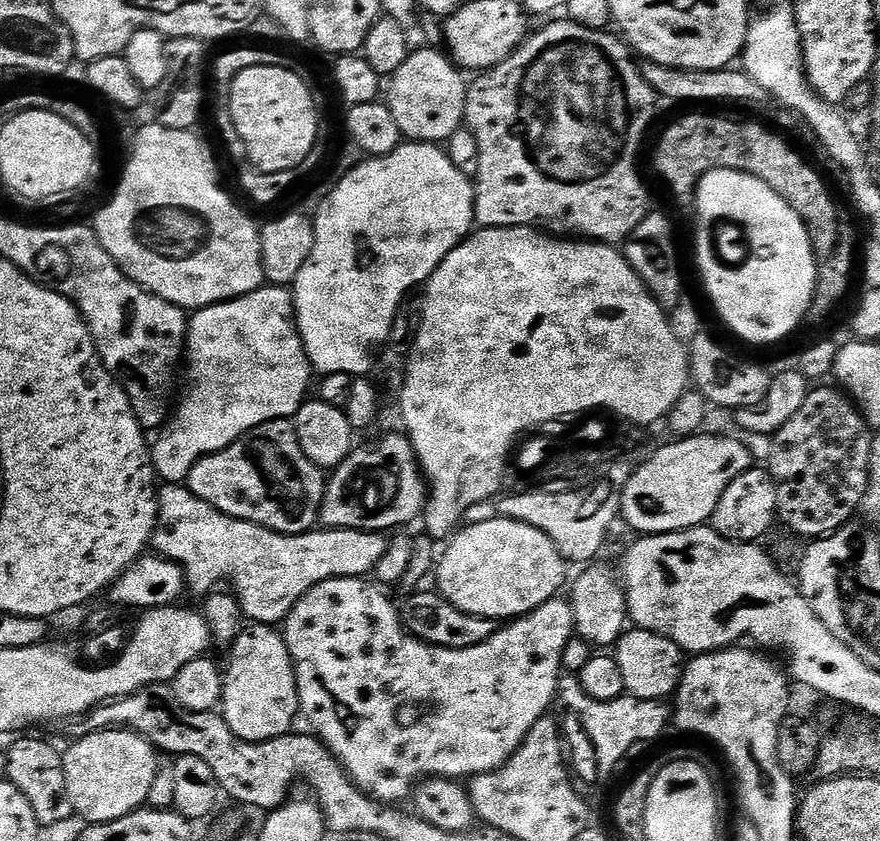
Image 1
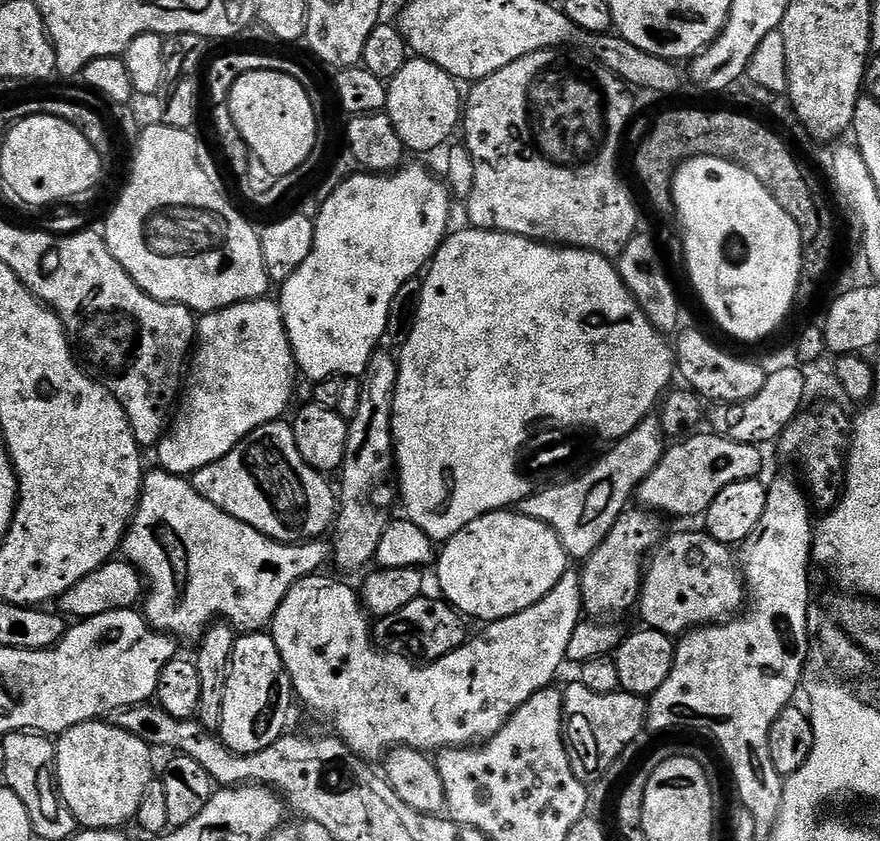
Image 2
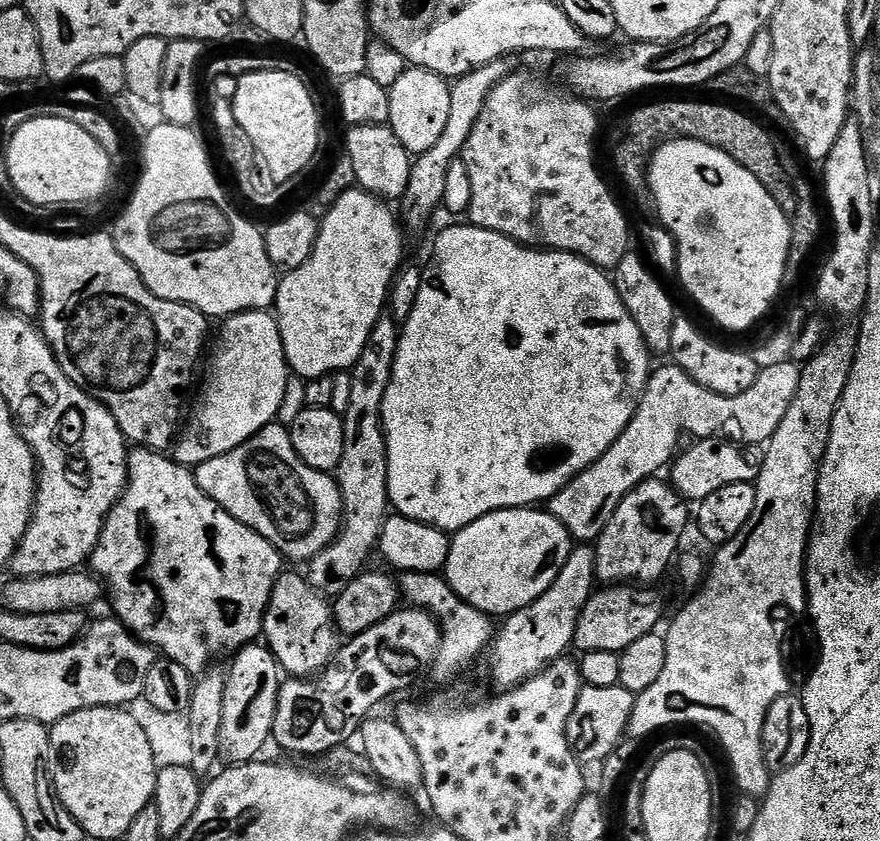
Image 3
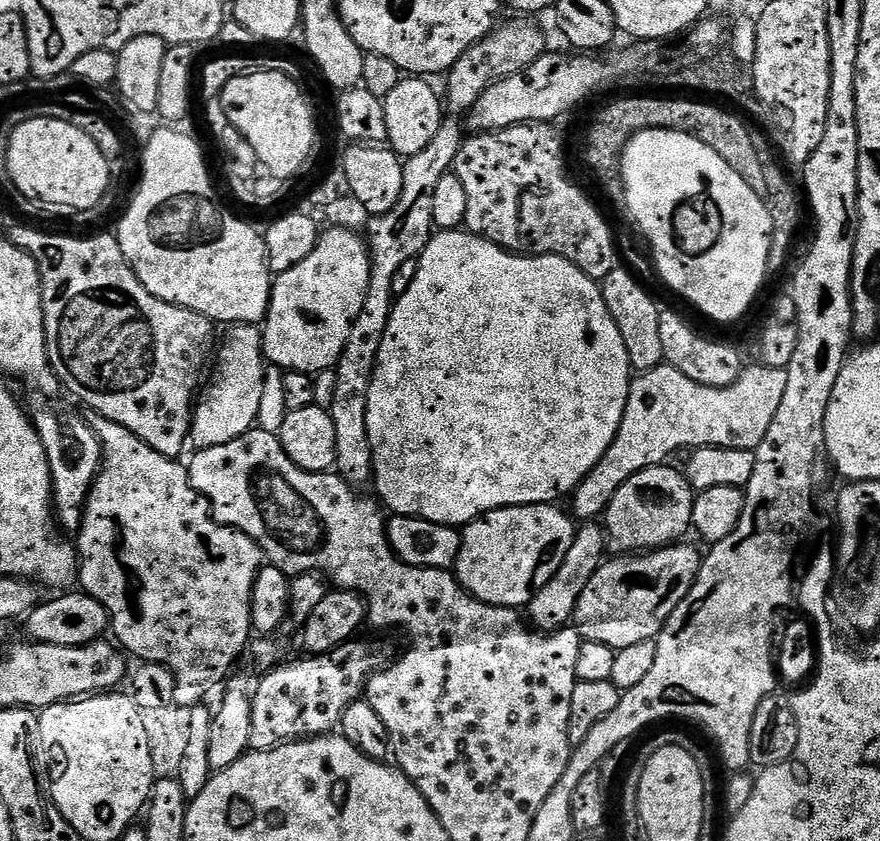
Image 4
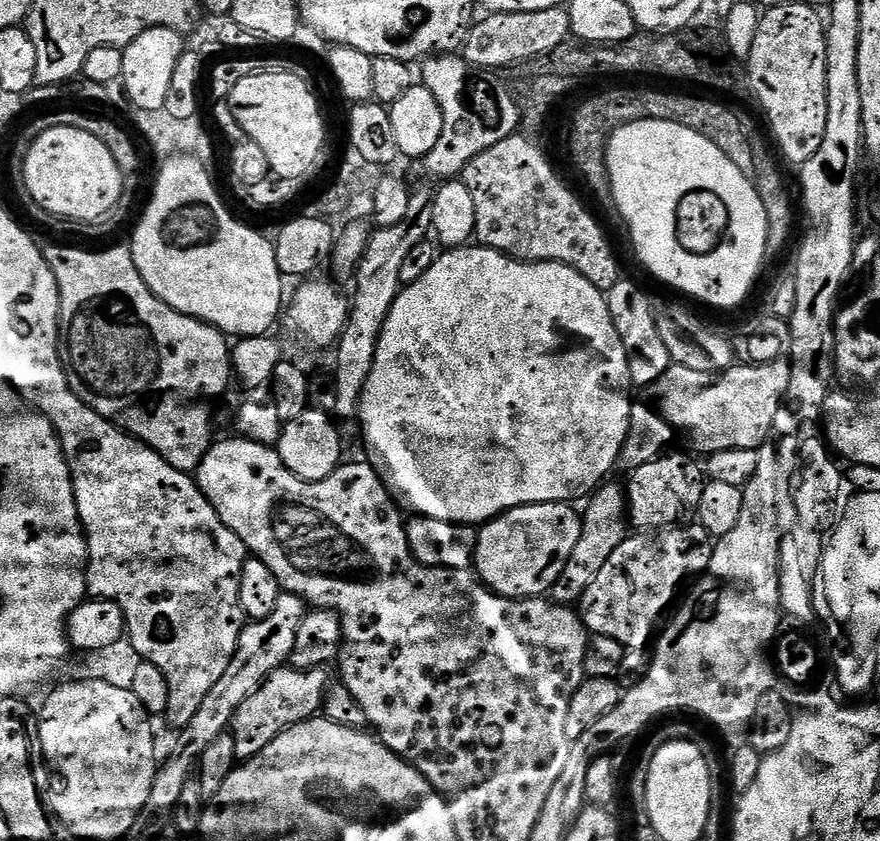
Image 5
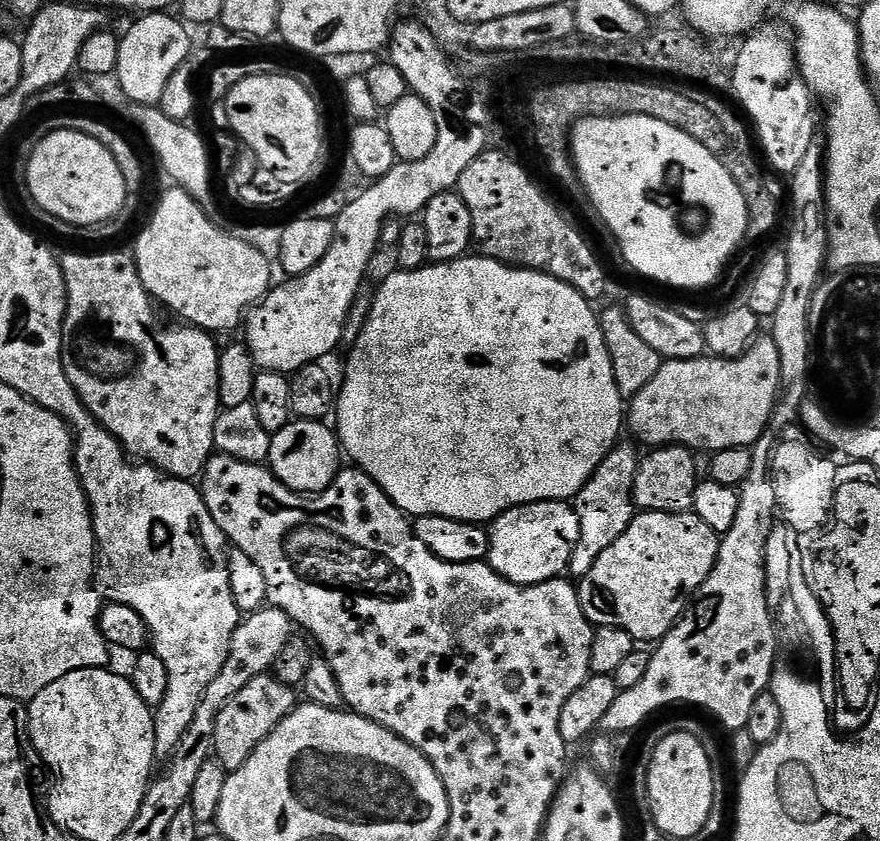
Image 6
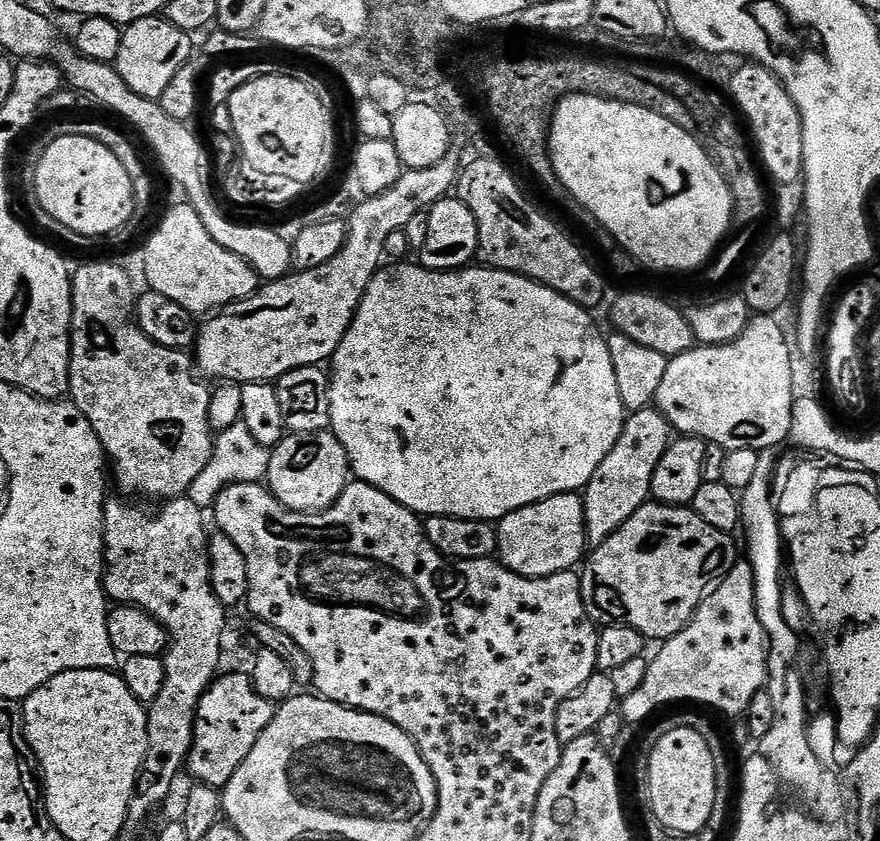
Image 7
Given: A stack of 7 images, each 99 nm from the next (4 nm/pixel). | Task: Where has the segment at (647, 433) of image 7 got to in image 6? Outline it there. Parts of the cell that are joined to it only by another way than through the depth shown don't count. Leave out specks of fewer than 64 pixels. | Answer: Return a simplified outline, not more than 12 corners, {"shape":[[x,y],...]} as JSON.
{"shape":[[617,443],[574,498],[580,537],[568,563],[584,577],[638,509],[642,456]]}

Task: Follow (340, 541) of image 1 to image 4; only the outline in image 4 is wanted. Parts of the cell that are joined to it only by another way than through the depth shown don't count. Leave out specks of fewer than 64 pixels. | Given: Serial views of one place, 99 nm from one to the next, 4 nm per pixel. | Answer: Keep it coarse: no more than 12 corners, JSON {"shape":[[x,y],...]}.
{"shape":[[92,414],[79,583],[176,704],[253,635],[264,552]]}

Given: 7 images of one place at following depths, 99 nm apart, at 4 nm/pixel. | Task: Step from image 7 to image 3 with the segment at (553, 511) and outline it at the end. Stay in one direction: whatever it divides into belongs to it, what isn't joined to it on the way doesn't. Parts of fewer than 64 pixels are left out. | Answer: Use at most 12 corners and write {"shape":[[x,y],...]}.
{"shape":[[540,506],[451,537],[443,570],[507,618],[558,578],[572,535]]}

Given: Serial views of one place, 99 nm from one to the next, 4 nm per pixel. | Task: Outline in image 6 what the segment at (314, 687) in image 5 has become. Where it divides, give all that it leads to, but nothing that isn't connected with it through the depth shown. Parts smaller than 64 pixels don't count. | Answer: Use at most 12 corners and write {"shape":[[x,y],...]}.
{"shape":[[275,675],[246,682],[218,714],[214,759],[237,772],[296,708]]}

